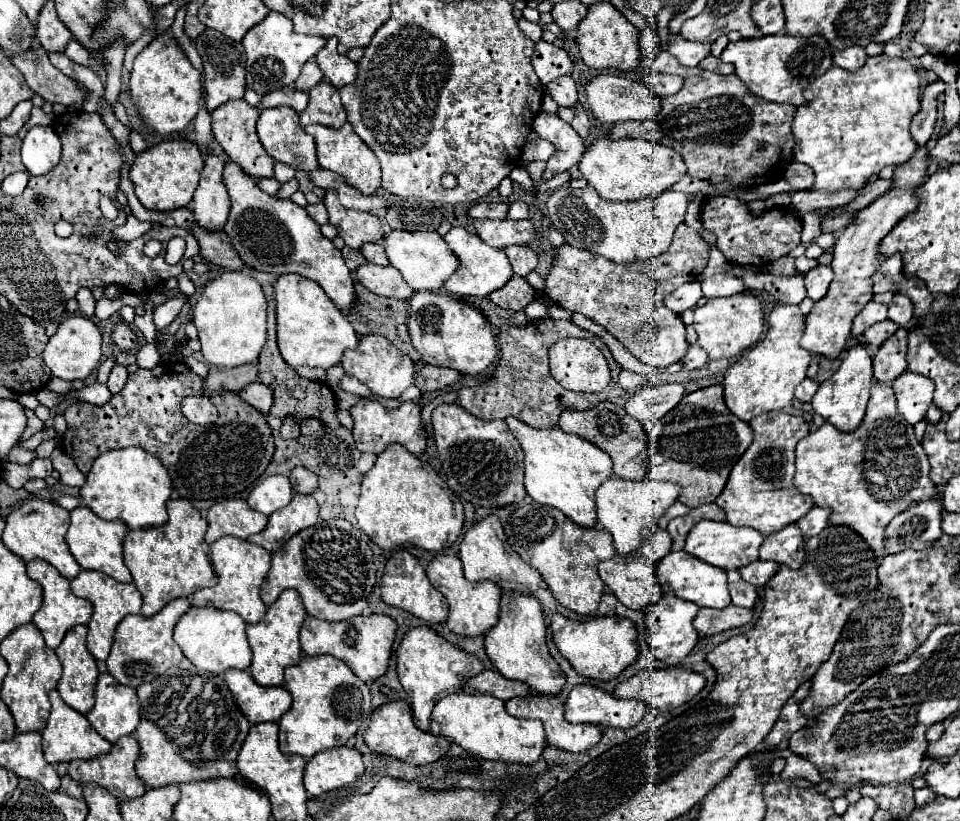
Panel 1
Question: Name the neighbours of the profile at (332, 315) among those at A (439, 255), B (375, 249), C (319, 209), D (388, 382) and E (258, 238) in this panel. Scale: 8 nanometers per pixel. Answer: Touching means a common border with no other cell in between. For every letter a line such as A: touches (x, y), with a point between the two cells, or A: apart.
A: apart
B: apart
C: apart
D: touches (349, 349)
E: touches (320, 286)

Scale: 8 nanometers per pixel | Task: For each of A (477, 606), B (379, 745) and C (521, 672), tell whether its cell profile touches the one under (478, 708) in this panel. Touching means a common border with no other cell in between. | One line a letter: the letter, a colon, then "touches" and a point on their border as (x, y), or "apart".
A: apart
B: touches (441, 735)
C: apart

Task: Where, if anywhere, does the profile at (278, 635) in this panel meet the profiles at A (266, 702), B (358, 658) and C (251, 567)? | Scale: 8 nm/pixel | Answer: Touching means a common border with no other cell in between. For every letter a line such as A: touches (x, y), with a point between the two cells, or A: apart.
A: touches (261, 684)
B: touches (299, 635)
C: touches (261, 618)

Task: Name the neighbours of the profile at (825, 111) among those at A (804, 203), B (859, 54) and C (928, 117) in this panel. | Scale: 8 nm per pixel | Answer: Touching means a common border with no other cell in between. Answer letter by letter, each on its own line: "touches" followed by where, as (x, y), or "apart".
A: touches (835, 190)
B: touches (850, 70)
C: touches (910, 123)

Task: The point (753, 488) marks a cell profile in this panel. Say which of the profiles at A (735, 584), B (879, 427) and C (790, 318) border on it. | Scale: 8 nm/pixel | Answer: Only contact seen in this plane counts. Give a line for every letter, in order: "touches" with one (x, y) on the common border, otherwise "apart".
A: apart
B: touches (795, 472)
C: touches (771, 410)

